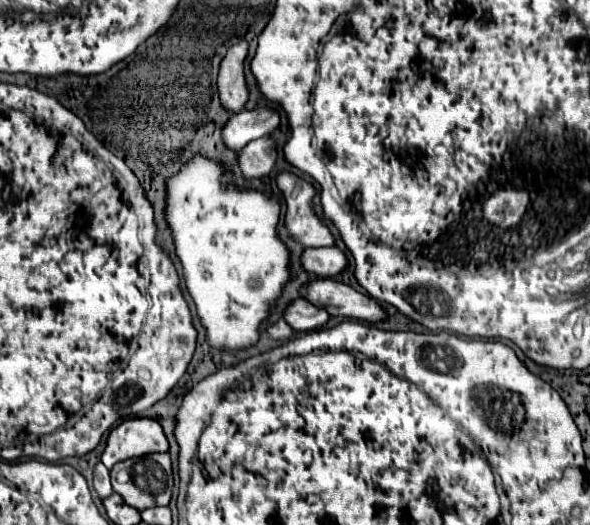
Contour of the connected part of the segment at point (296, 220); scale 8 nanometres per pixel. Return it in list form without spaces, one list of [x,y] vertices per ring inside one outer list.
[[[281,170],[277,176],[277,186],[287,206],[285,226],[291,236],[303,246],[333,246],[333,234],[313,208],[313,198],[317,194],[313,184],[289,170]]]

